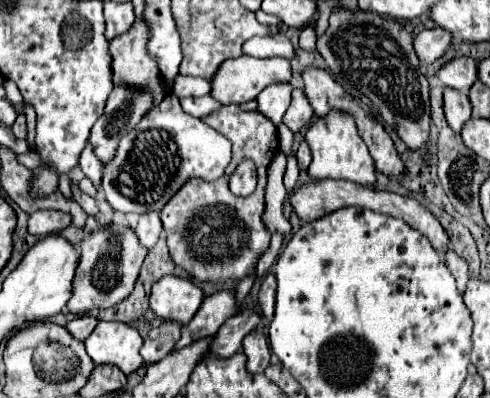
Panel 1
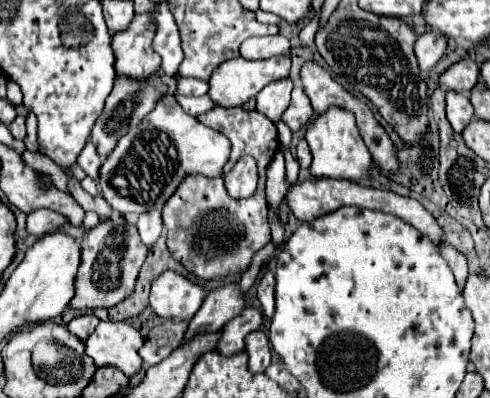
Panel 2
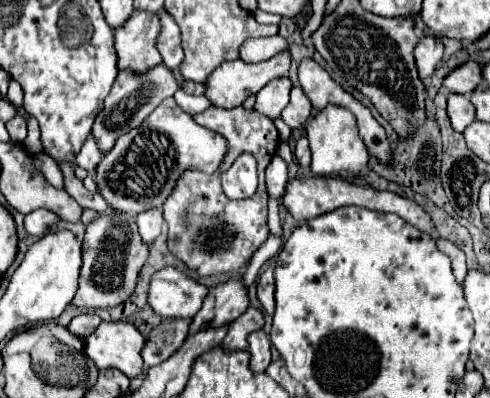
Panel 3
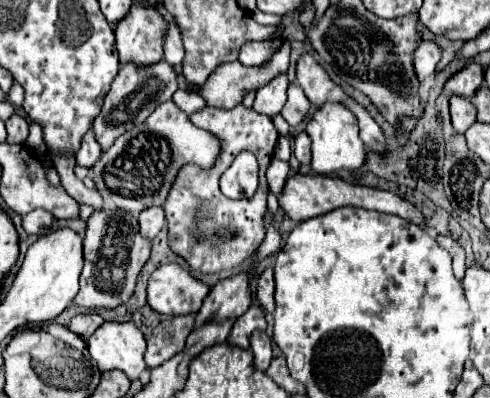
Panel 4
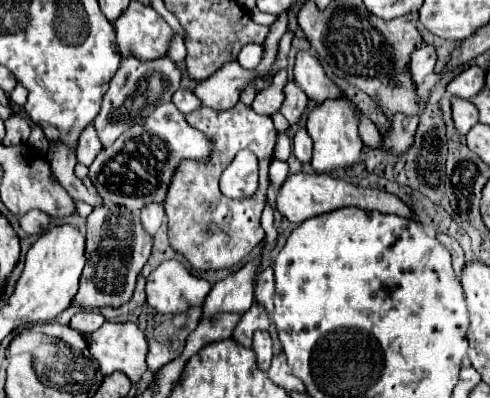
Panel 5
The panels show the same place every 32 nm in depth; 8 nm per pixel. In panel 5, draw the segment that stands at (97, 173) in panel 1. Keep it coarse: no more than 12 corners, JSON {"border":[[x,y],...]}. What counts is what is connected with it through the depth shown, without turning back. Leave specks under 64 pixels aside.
{"border":[[84,128],[78,140],[76,158],[90,166],[102,150],[96,128]]}

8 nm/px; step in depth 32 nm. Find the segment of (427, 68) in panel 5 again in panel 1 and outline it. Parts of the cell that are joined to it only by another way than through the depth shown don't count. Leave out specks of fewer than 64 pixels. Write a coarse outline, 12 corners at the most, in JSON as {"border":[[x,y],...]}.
{"border":[[442,28],[414,38],[422,70],[448,50],[452,36]]}

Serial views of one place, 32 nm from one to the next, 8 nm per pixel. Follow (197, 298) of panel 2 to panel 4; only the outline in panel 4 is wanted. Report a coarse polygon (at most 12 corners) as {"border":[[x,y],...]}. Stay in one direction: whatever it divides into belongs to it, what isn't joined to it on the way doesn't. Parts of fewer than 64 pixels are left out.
{"border":[[176,262],[148,280],[148,304],[164,316],[198,312],[210,286]]}

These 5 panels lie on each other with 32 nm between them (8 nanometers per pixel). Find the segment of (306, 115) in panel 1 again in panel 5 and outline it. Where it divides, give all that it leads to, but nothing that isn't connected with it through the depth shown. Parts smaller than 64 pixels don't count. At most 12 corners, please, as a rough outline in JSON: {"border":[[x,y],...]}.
{"border":[[290,80],[280,112],[290,124],[304,114],[308,96]]}

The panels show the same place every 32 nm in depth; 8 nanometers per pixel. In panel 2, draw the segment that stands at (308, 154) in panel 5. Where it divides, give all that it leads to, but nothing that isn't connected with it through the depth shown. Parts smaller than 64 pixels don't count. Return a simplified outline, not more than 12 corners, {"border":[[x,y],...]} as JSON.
{"border":[[304,138],[298,142],[296,158],[302,170],[310,168],[310,148]]}

